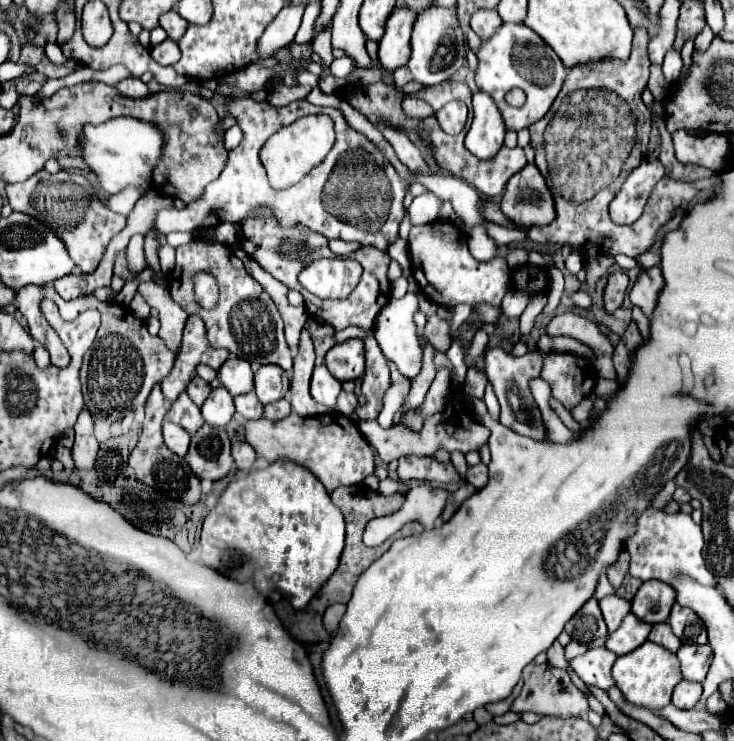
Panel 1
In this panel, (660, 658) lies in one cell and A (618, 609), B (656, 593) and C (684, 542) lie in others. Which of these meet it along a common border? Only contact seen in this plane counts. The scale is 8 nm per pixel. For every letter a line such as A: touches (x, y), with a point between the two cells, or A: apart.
A: apart
B: apart
C: apart

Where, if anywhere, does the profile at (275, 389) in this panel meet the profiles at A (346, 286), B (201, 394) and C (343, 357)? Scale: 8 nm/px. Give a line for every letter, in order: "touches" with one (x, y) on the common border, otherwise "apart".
A: apart
B: apart
C: apart

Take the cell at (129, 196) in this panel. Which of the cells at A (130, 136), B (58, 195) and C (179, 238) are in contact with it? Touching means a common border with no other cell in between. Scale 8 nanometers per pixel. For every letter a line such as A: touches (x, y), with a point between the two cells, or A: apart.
A: touches (128, 187)
B: touches (113, 211)
C: apart

